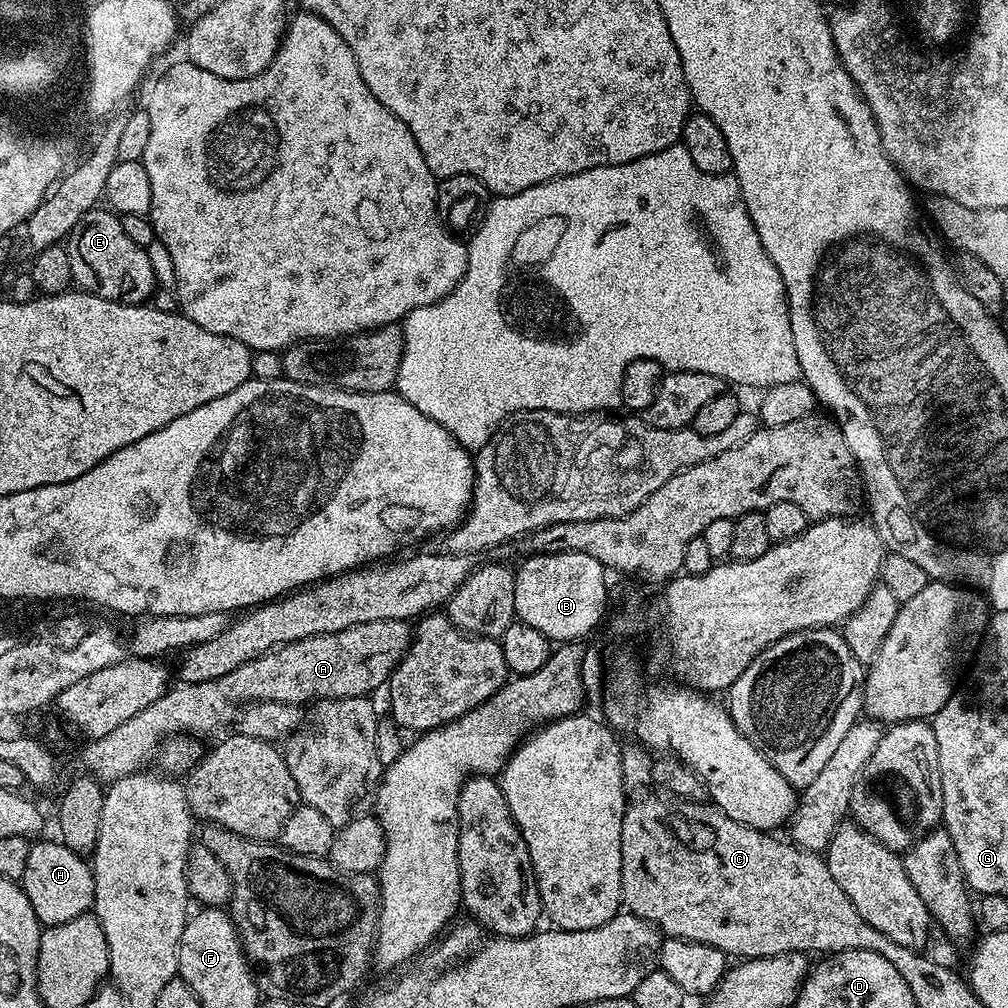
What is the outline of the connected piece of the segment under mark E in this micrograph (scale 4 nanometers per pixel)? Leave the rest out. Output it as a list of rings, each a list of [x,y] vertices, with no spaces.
[[[104,206],[92,208],[76,223],[76,229],[71,236],[67,237],[66,247],[73,281],[83,291],[92,292],[96,296],[113,300],[119,304],[144,304],[151,301],[152,293],[158,287],[158,281],[156,281],[156,268],[152,265],[151,258],[148,257],[149,249],[138,246],[138,242],[134,242],[126,234],[126,230],[122,230],[122,222],[117,213]]]

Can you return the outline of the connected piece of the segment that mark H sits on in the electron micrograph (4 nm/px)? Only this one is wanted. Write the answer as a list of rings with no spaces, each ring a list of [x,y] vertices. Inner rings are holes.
[[[59,839],[39,840],[28,849],[22,881],[26,898],[30,898],[30,906],[34,906],[34,914],[44,926],[70,922],[85,915],[94,904],[91,863],[81,853],[67,848]]]

